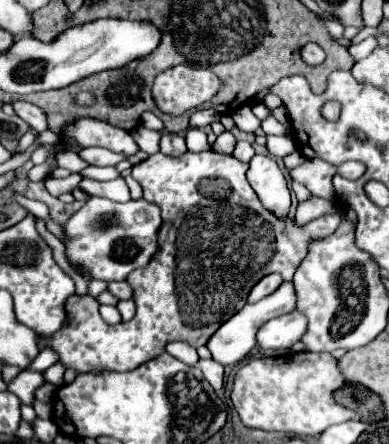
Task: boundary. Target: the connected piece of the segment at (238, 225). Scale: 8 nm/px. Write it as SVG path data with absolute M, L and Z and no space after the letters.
M186 151L180 157L154 153L146 161L134 165L132 177L136 177L136 181L142 185L144 197L152 203L158 203L158 207L162 209L158 251L146 267L134 269L126 279L134 289L134 319L118 325L108 325L102 321L98 307L90 305L90 295L72 295L66 303L66 313L68 317L72 317L72 323L68 327L62 327L56 335L40 339L42 345L52 347L60 355L60 361L66 367L76 369L78 373L96 369L130 371L130 367L138 367L140 363L146 363L148 359L160 355L164 351L164 345L170 341L186 341L194 347L206 345L212 333L246 305L246 295L264 275L280 273L284 281L292 281L300 261L304 259L308 241L312 237L332 235L340 225L342 215L322 215L304 227L298 227L290 219L280 221L276 219L276 215L262 207L260 199L254 195L254 189L246 181L246 171L248 163L242 163L232 155L220 155L214 151Z

